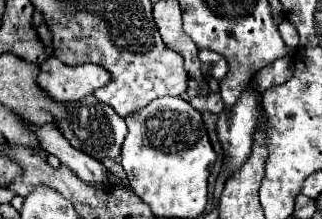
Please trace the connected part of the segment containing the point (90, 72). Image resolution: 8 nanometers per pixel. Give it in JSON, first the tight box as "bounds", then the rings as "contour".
{"bounds":[37,57,111,103],"contour":[[[49,57],[47,61],[43,61],[39,69],[41,71],[37,75],[37,85],[57,103],[79,101],[111,79],[109,73],[99,65],[83,63],[69,67],[57,61],[57,57]]]}

